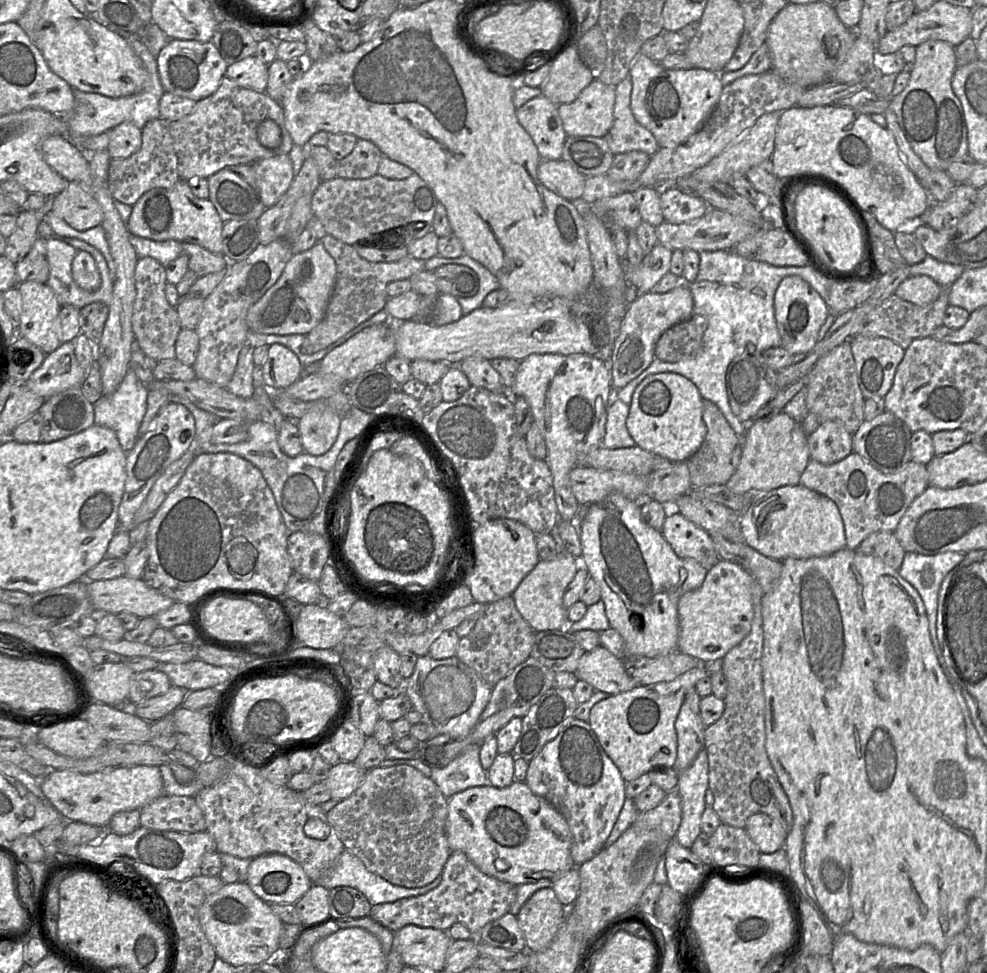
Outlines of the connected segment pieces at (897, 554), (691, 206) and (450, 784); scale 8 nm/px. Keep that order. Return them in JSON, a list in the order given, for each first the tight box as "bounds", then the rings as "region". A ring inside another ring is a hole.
[{"bounds":[855,531,906,571],"region":[[[887,531],[871,533],[855,550],[866,555],[878,557],[897,571],[899,571],[906,553],[894,532]]]},{"bounds":[660,186,710,224],"region":[[[676,186],[660,195],[660,204],[665,221],[672,224],[698,220],[710,208],[698,195]]]},{"bounds":[430,746,491,798],"region":[[[471,746],[444,768],[433,768],[430,777],[447,798],[471,787],[491,785],[480,762],[480,746]]]}]

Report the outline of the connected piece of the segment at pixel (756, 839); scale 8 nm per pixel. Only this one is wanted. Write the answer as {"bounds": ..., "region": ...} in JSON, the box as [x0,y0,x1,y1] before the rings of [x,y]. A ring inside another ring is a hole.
{"bounds":[744,812,787,854],"region":[[[762,812],[748,817],[744,829],[760,853],[765,854],[774,853],[782,848],[787,837],[780,823]]]}

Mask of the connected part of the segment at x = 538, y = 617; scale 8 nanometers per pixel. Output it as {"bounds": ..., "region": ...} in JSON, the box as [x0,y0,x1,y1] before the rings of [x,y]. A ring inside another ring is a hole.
{"bounds":[512,550,579,632],"region":[[[568,550],[558,553],[551,560],[540,559],[513,592],[512,597],[519,613],[535,632],[560,630],[562,626],[568,626],[567,610],[563,607],[563,596],[579,567],[578,559]]]}

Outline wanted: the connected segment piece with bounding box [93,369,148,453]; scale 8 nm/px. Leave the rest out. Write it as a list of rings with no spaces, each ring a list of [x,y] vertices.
[[[127,370],[117,389],[94,404],[94,423],[112,429],[127,453],[138,440],[138,429],[147,409],[148,388]]]

